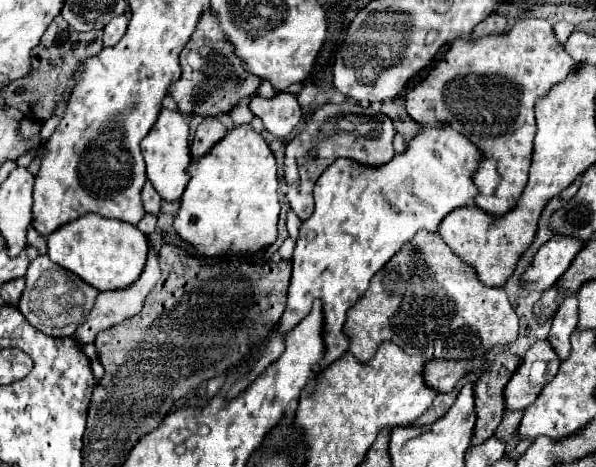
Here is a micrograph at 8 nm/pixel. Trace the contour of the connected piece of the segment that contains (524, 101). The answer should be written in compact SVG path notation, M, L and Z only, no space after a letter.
M523 18L507 34L483 36L481 40L457 40L443 60L407 94L407 112L421 126L449 124L461 132L481 152L473 184L477 184L475 204L501 216L509 212L523 188L531 166L535 136L535 100L553 84L565 80L575 62L555 38L547 20Z

